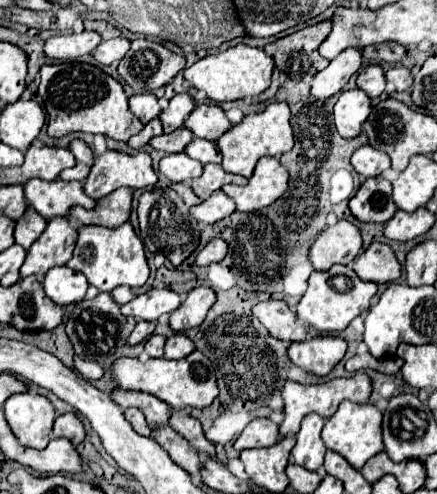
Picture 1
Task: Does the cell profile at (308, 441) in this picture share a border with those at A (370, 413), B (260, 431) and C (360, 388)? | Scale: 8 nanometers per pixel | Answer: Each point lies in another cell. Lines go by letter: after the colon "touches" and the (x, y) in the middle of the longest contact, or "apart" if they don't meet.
A: touches (321, 436)
B: apart
C: touches (306, 415)

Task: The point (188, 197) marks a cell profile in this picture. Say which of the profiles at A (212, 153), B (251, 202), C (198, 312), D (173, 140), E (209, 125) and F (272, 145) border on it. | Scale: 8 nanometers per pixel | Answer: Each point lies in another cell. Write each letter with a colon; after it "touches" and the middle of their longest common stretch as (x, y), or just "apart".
A: apart
B: apart
C: apart
D: apart
E: apart
F: apart

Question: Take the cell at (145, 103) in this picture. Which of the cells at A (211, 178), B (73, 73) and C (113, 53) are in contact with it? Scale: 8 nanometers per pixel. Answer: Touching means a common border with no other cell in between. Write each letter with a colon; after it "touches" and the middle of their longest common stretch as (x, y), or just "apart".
A: apart
B: touches (133, 113)
C: apart

